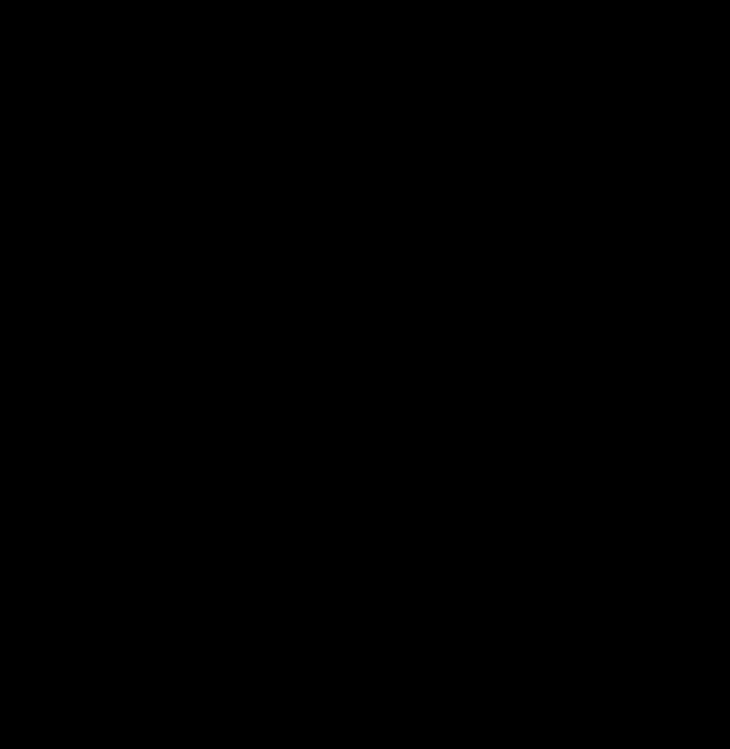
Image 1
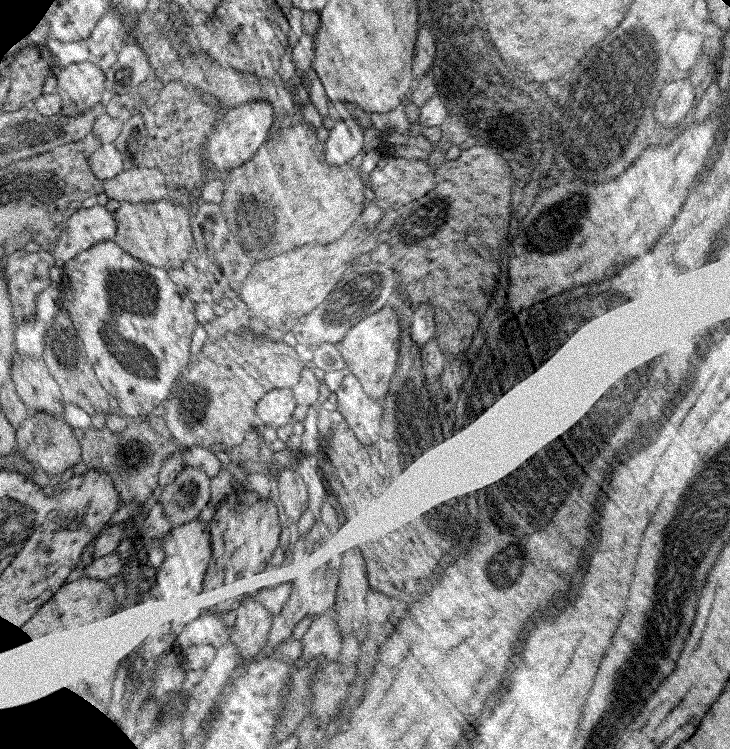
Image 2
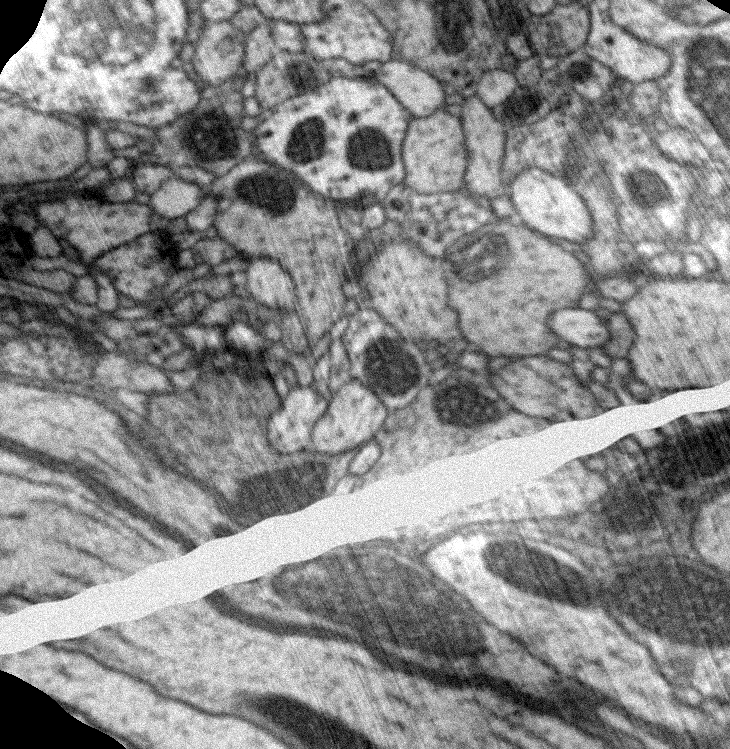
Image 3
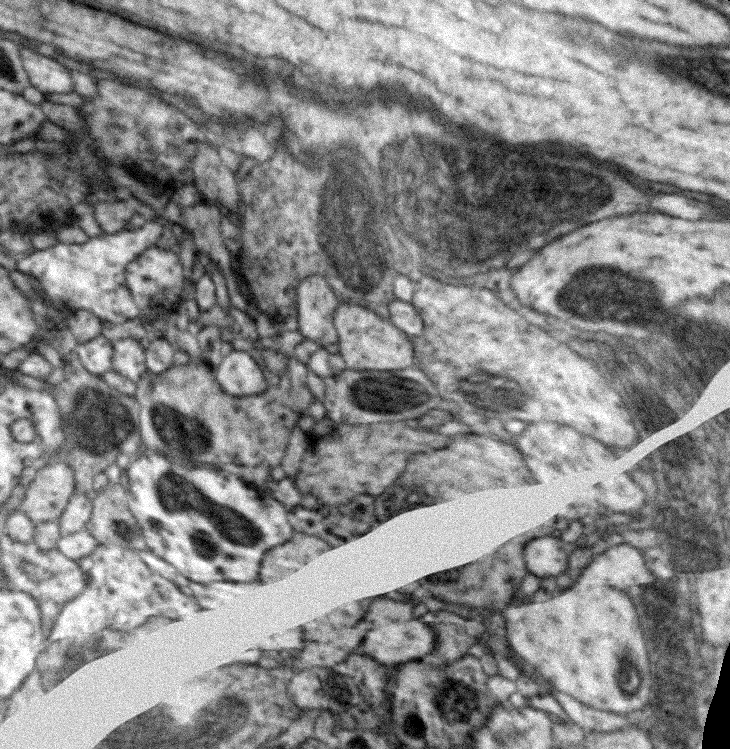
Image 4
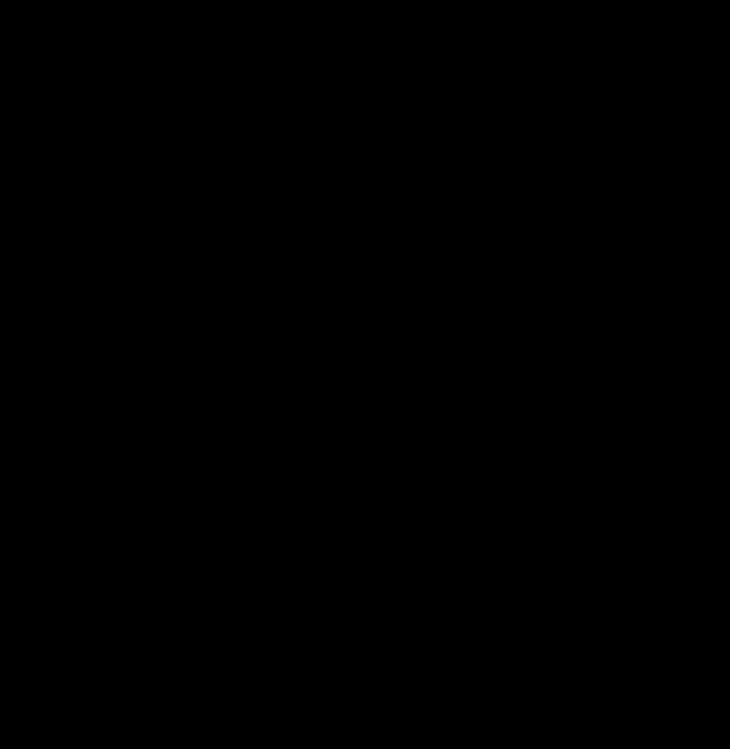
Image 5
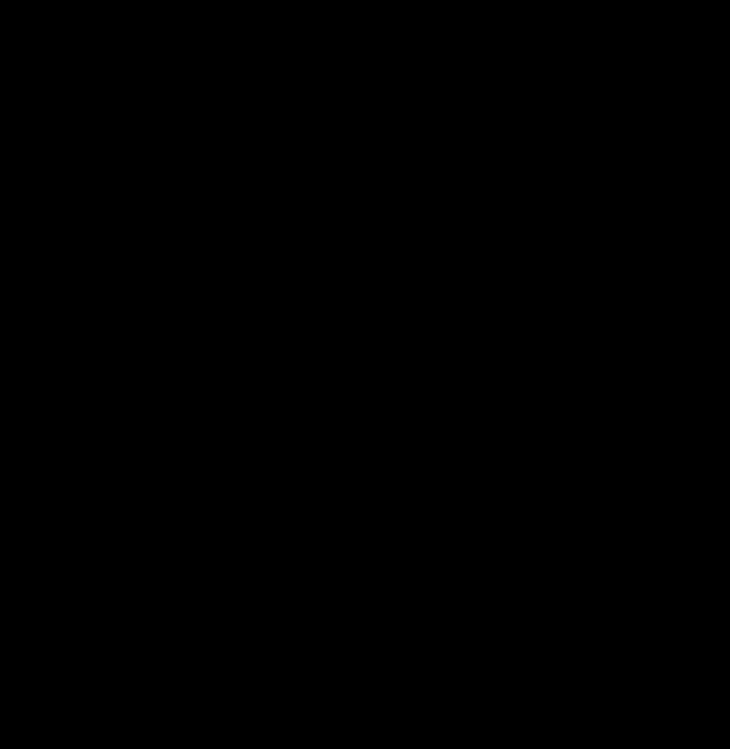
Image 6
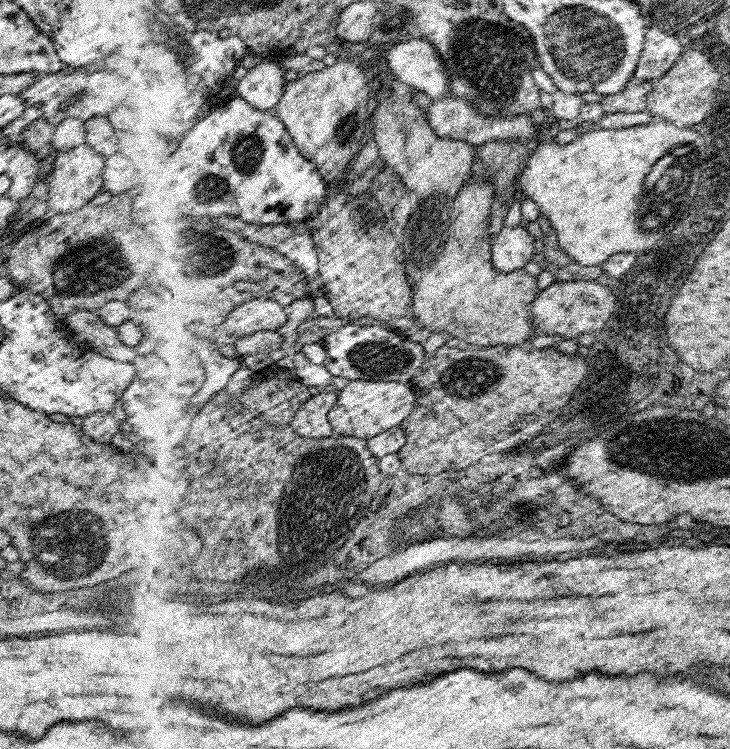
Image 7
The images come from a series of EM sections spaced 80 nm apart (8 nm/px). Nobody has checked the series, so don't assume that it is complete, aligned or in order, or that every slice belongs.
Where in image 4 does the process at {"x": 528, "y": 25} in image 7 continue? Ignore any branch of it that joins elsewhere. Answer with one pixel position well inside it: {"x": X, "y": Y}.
{"x": 514, "y": 735}

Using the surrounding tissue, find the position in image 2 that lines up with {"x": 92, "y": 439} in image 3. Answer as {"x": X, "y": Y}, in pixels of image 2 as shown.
{"x": 433, "y": 670}

